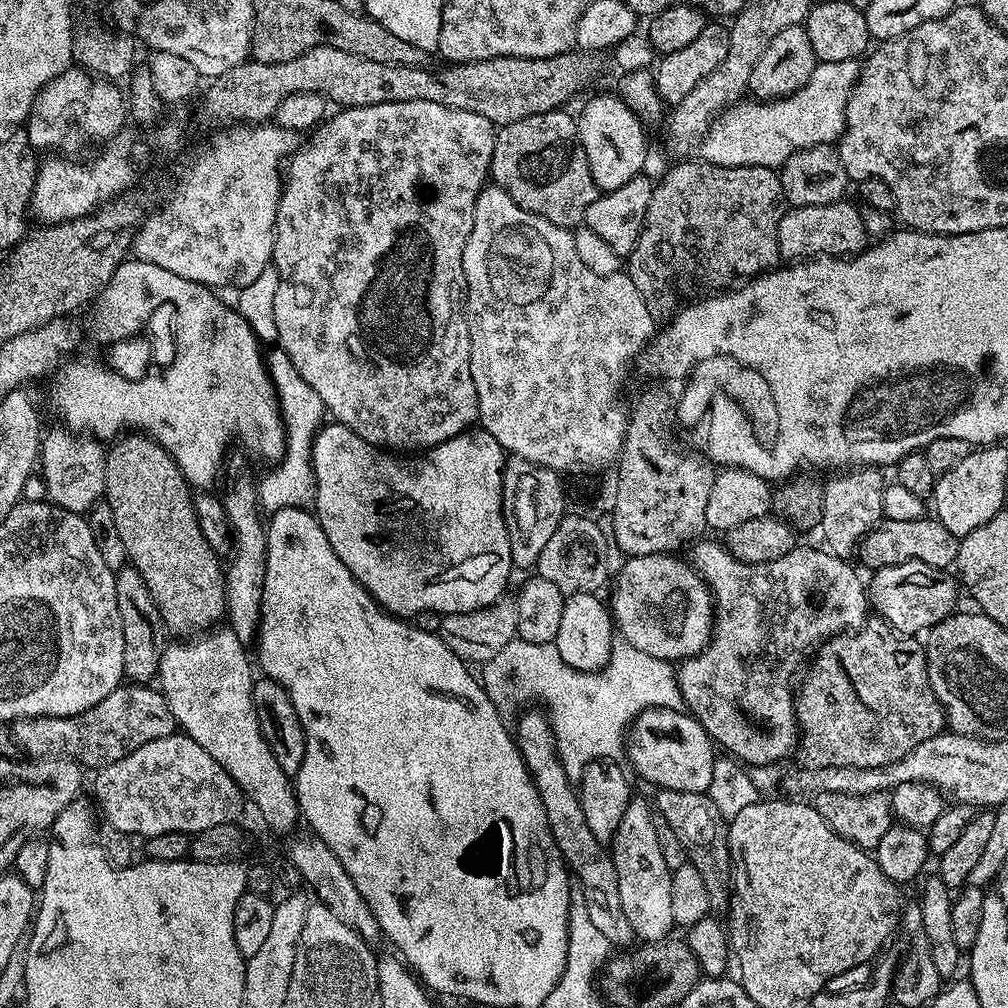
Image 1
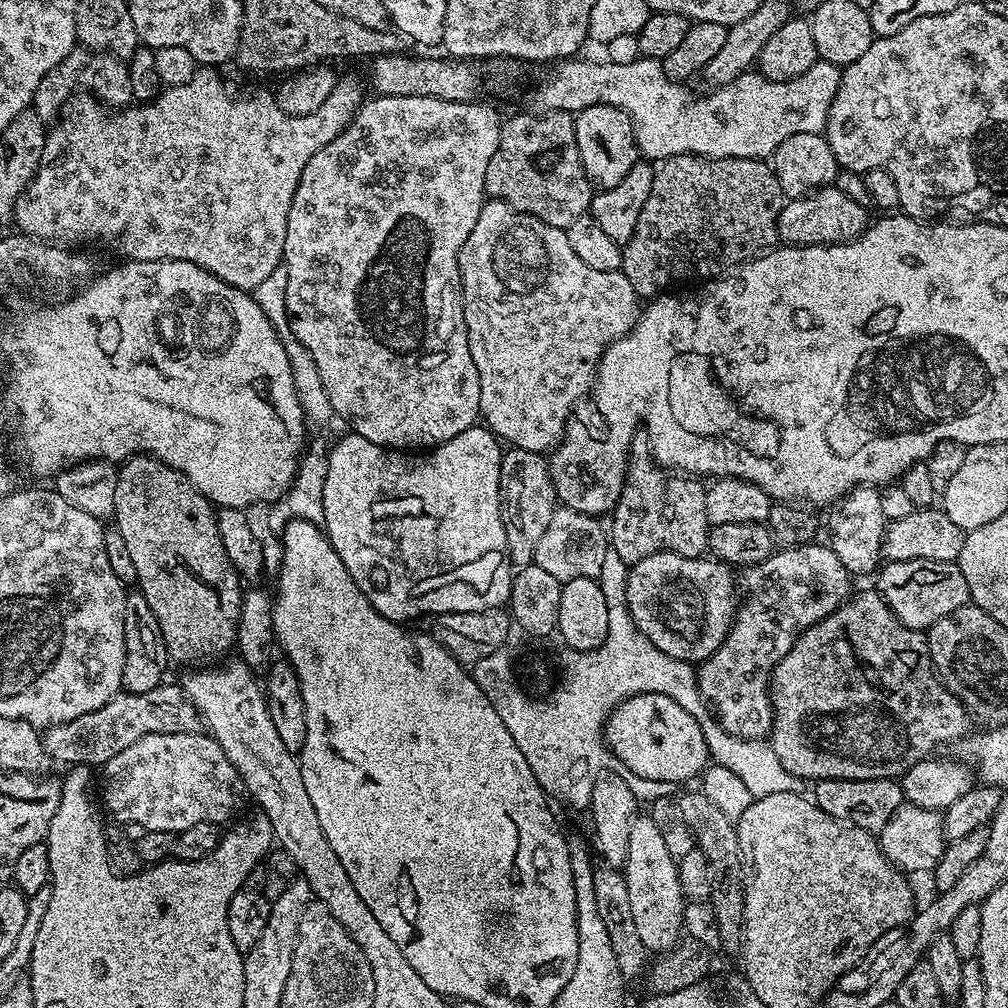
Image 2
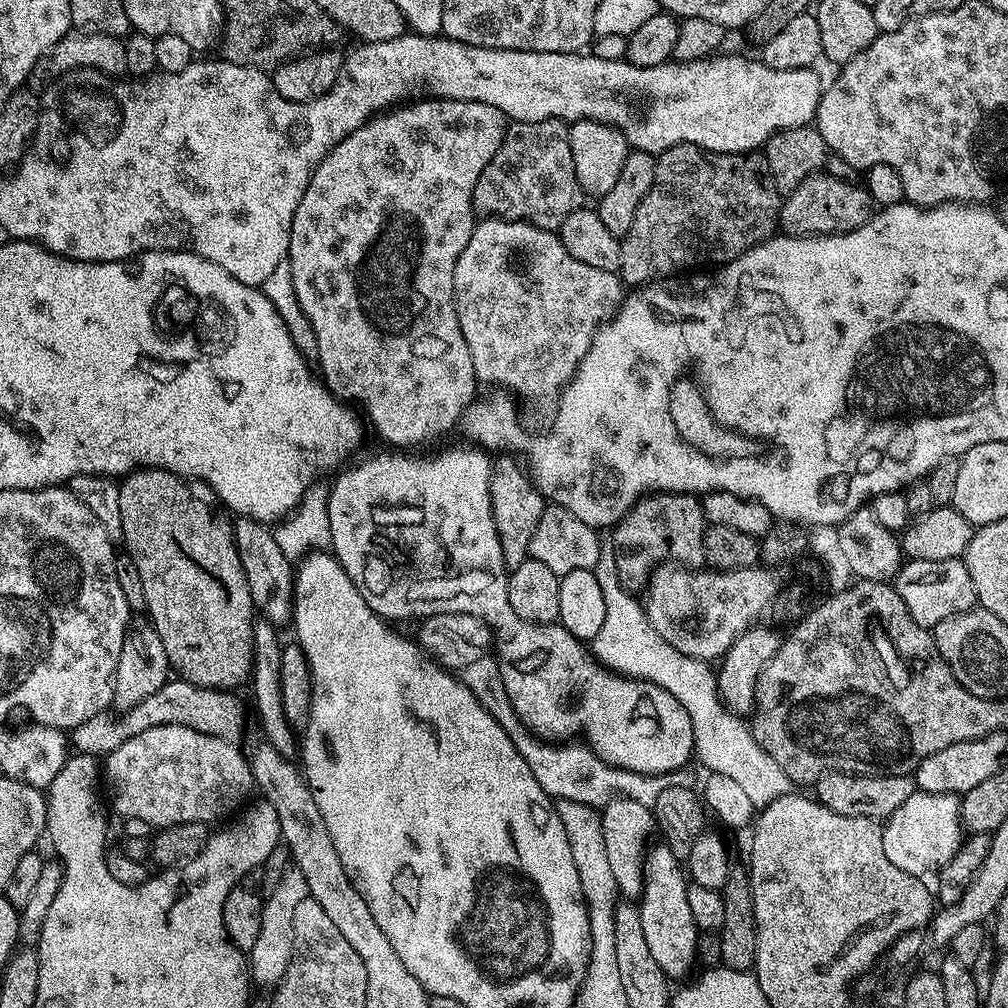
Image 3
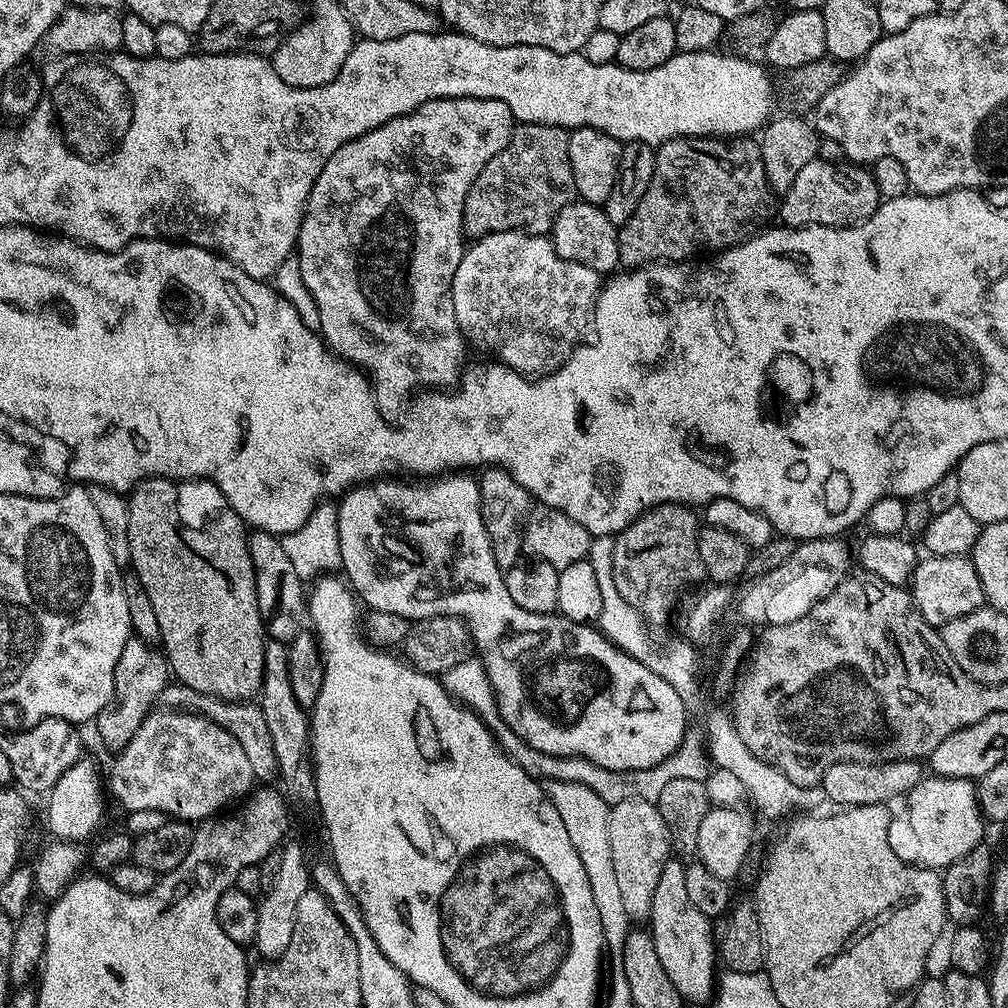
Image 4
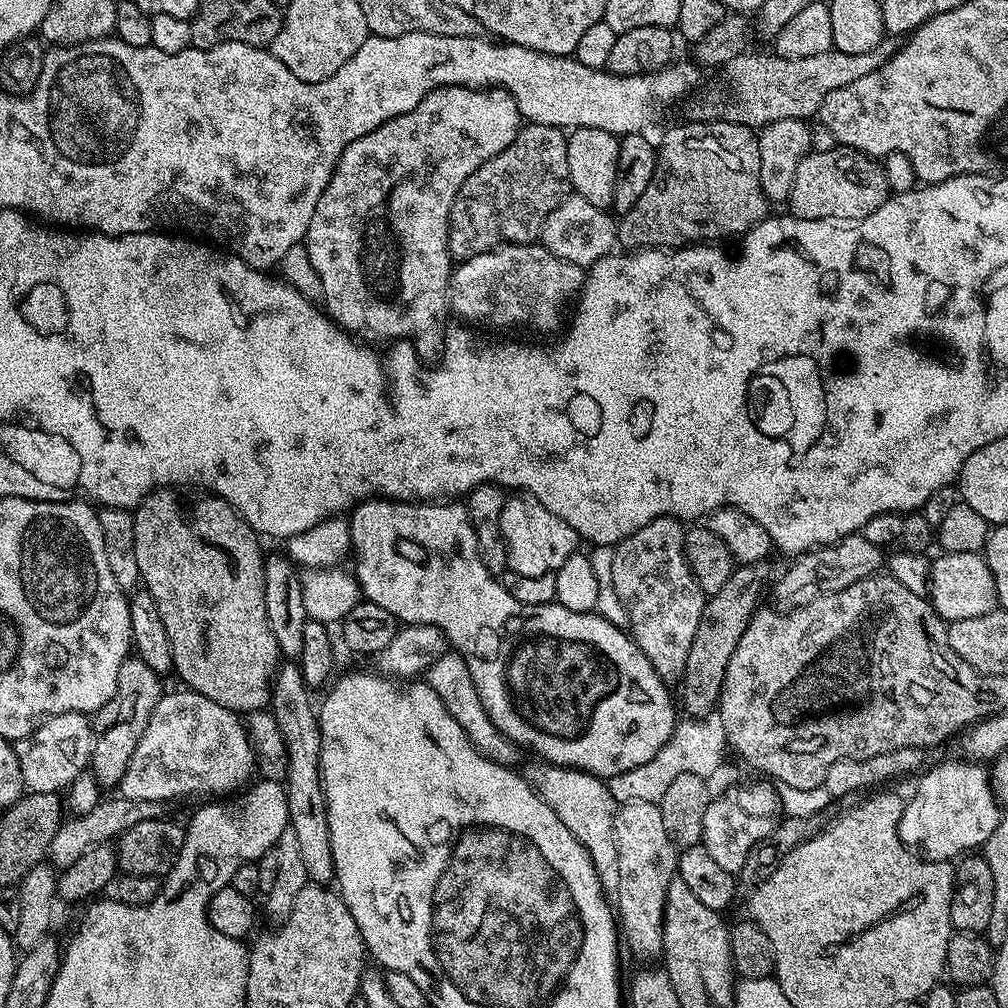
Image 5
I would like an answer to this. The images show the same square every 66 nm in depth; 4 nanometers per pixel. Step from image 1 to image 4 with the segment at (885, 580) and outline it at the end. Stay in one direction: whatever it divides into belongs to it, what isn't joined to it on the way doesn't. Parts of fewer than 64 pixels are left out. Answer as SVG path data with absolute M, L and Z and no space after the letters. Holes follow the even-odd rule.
M925 555L912 572L910 591L922 618L937 626L950 622L950 618L962 618L962 614L970 614L986 604L982 582L968 556Z

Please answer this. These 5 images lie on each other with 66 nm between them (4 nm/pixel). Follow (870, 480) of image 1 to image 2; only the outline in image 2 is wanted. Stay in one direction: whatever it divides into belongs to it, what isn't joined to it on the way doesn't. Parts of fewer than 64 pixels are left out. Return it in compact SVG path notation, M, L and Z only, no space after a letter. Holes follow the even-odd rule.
M876 486L855 488L829 511L833 512L829 514L828 520L826 516L826 532L828 528L832 535L830 546L834 554L838 554L838 562L842 562L848 573L856 578L868 575L871 577L882 564L886 519L882 512L880 491Z

